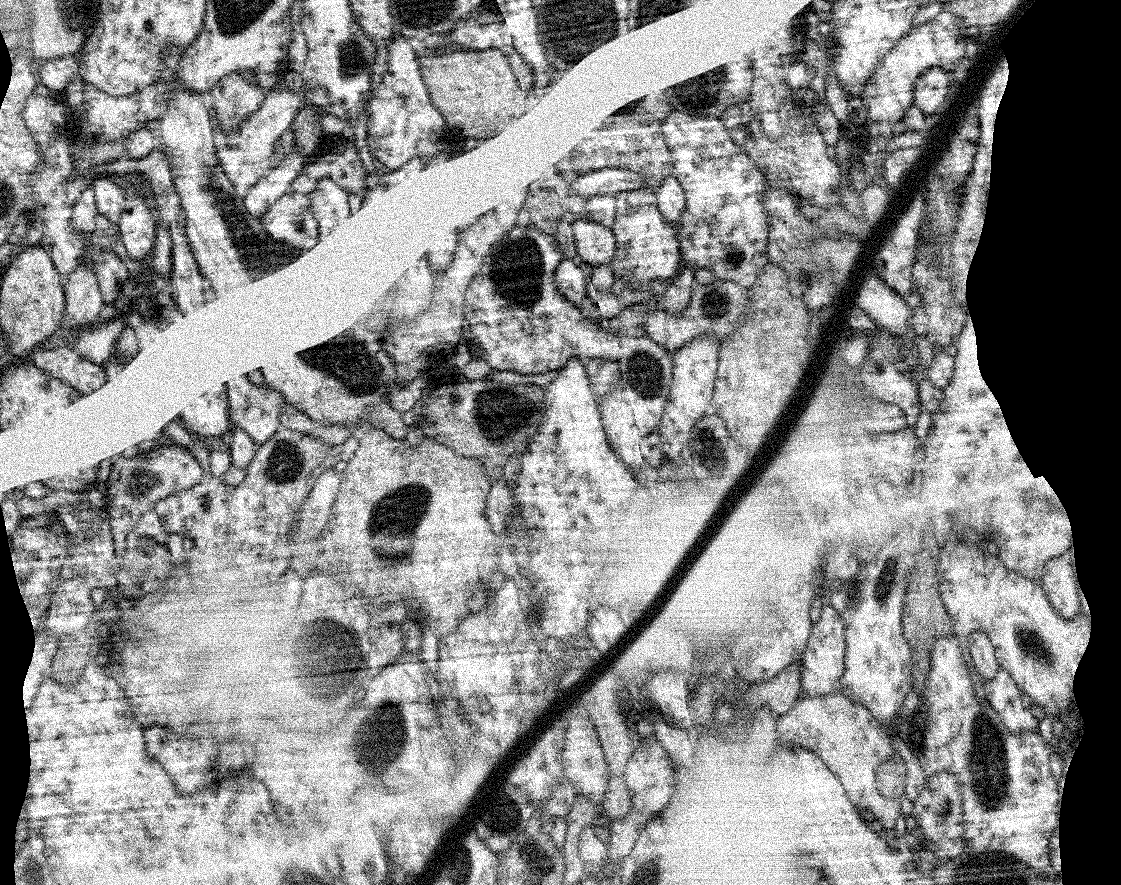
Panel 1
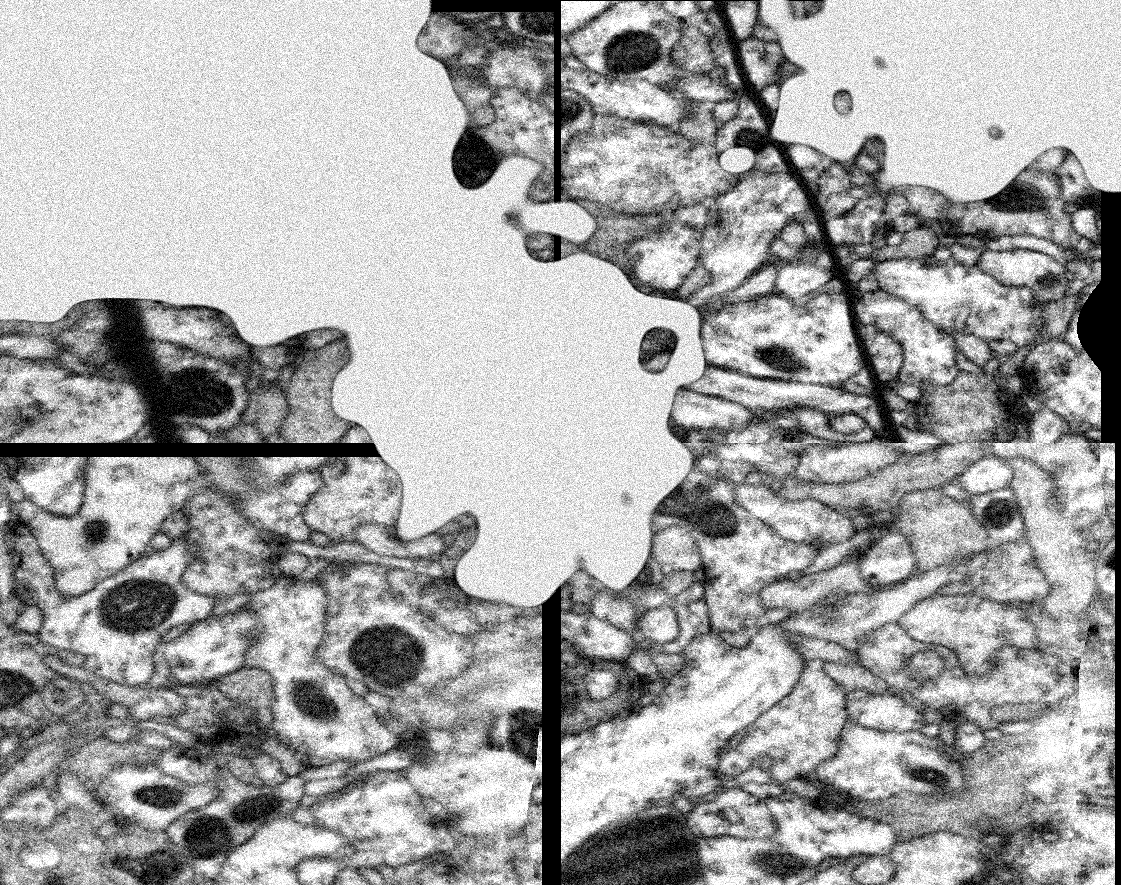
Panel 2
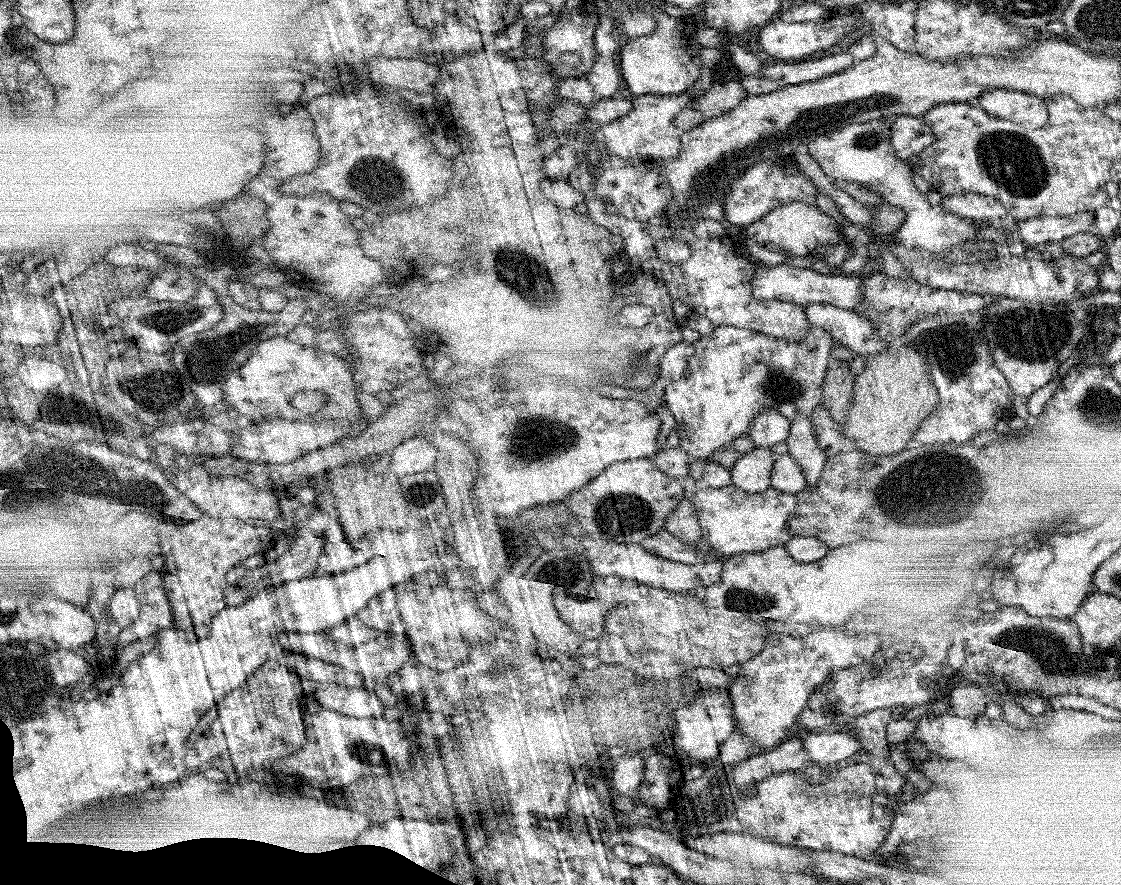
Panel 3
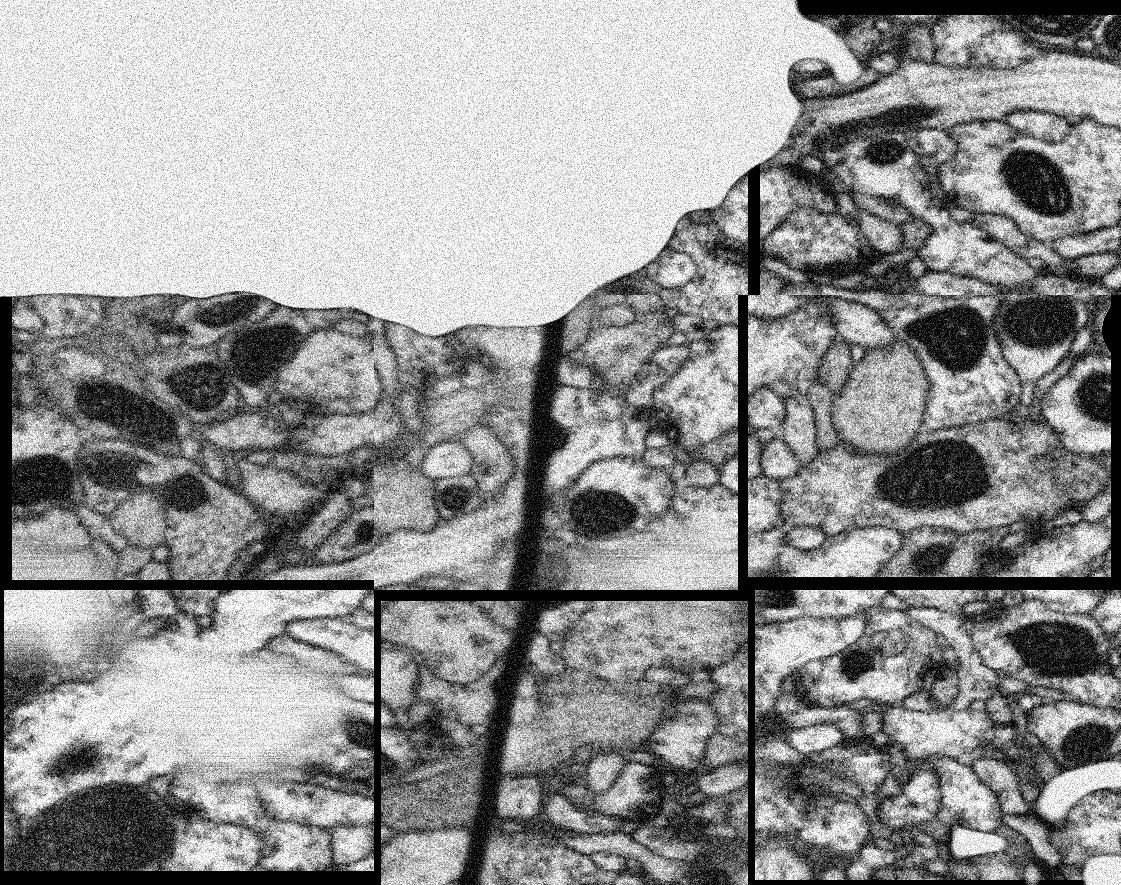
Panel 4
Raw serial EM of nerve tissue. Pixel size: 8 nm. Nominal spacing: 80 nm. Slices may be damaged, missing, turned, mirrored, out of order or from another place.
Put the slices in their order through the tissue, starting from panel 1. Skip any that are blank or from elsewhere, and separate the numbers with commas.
1, 2, 3, 4

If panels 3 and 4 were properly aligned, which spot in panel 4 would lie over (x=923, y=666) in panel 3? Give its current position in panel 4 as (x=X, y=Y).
(x=902, y=656)

